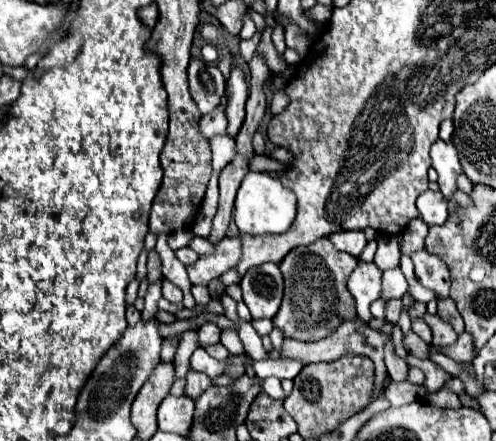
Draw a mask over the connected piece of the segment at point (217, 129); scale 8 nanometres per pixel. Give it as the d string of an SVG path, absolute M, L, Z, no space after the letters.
M216 108L216 112L210 112L210 116L202 116L200 118L200 130L206 138L214 136L214 134L226 134L226 116L224 116L224 108Z

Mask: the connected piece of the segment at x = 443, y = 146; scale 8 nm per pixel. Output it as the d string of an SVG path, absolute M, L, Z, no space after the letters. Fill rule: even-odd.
M438 138L434 142L432 150L430 150L430 156L432 156L434 170L438 172L440 192L448 198L450 212L456 212L460 206L452 200L452 192L456 192L456 176L462 172L458 152L456 152L456 148L450 142L444 142L444 140Z

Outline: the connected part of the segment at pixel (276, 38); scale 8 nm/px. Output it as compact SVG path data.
M278 22L272 26L272 42L274 42L276 50L282 54L284 48L286 48L286 44L284 44L284 28Z

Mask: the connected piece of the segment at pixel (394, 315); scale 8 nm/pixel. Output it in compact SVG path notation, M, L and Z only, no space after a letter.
M390 300L386 306L386 320L396 324L400 318L400 312L402 312L402 300Z

